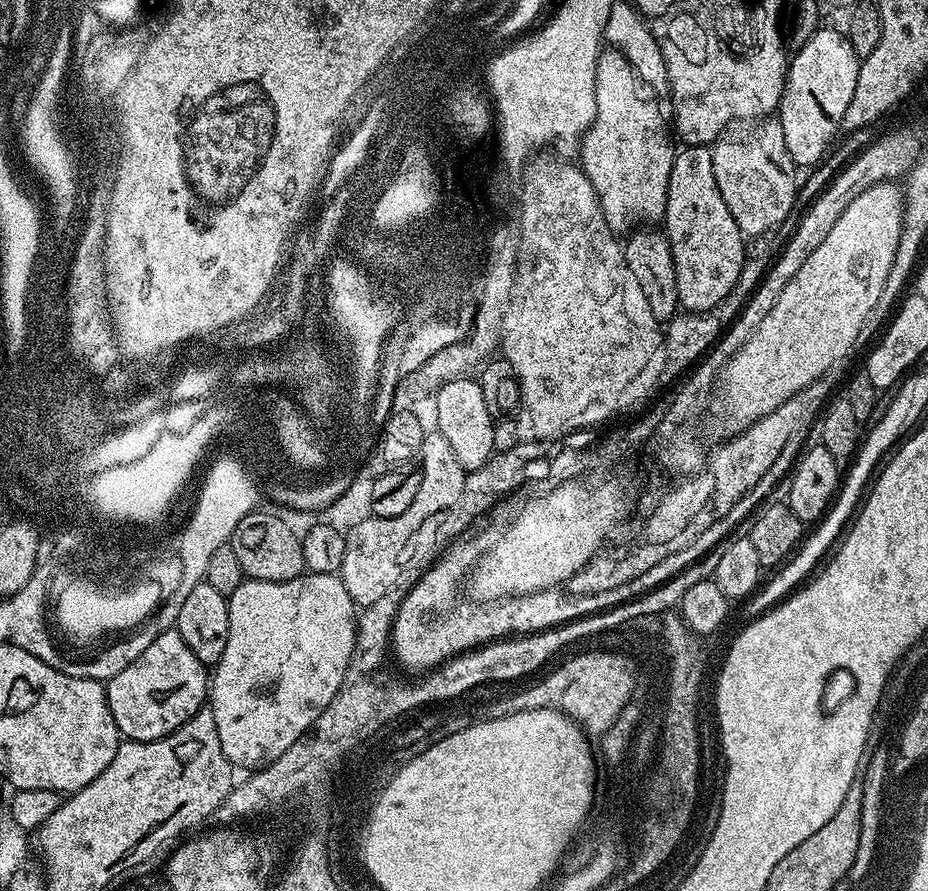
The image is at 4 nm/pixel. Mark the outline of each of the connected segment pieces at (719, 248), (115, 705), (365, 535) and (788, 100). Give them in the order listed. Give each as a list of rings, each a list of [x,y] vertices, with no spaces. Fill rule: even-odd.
[[[684,146],[681,149],[681,152],[679,149],[672,158],[662,231],[668,238],[668,245],[674,258],[680,308],[685,312],[705,312],[718,306],[718,302],[722,302],[722,298],[726,298],[726,294],[734,290],[734,282],[738,282],[738,274],[742,274],[746,263],[744,256],[746,237],[734,222],[734,217],[727,210],[722,195],[715,185],[711,147]]]
[[[175,630],[158,634],[122,674],[107,681],[110,714],[121,737],[130,740],[157,740],[178,730],[210,696],[210,672]]]
[[[432,430],[425,435],[420,447],[419,464],[418,494],[414,494],[414,502],[410,502],[410,506],[406,506],[402,514],[394,518],[368,519],[359,523],[344,537],[346,554],[342,557],[338,575],[346,586],[346,594],[350,594],[352,603],[361,609],[370,606],[370,602],[378,602],[378,598],[383,598],[399,579],[406,578],[411,571],[420,574],[433,563],[437,555],[436,543],[440,540],[440,531],[457,505],[465,470],[458,458],[454,458],[450,442],[446,442],[440,431]]]
[[[827,26],[821,27],[796,50],[796,57],[794,55],[791,57],[788,74],[784,78],[784,93],[780,99],[778,119],[781,122],[782,133],[785,135],[786,150],[792,155],[794,164],[812,166],[824,159],[830,145],[837,139],[836,131],[838,133],[841,131],[846,106],[850,106],[850,98],[854,98],[854,86],[858,82],[861,57],[854,54],[848,37],[843,31],[835,32]]]

